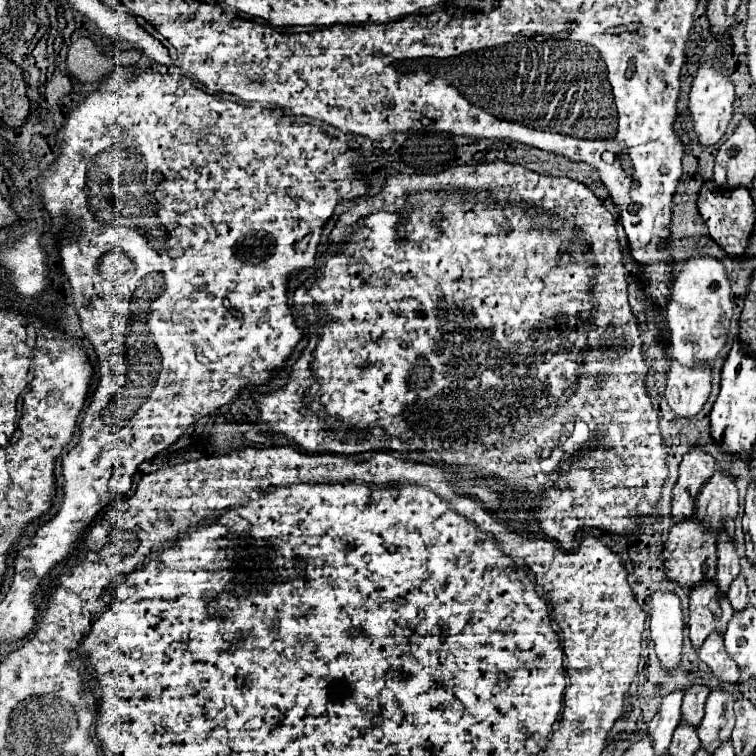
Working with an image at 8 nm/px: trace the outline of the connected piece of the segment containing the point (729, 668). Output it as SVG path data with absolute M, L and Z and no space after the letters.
M710 634L702 648L698 650L700 660L714 672L714 676L722 682L728 684L738 684L740 682L740 670L734 664L734 660L726 654L724 640L720 634Z

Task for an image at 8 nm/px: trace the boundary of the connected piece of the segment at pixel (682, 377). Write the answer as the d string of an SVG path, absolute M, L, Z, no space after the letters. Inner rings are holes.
M678 362L670 364L666 380L666 400L680 418L696 416L708 402L712 390L710 368L686 368Z

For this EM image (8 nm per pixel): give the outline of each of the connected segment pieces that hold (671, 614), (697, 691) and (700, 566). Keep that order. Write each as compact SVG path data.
M654 592L648 598L650 606L650 634L656 646L656 656L662 668L672 674L682 656L682 630L684 616L680 610L680 598L670 592Z
M690 686L682 700L682 720L680 722L696 728L702 722L704 704L706 704L708 694L710 694L710 690L706 686Z
M688 518L684 522L678 522L672 526L668 540L664 542L664 566L668 580L678 582L684 590L694 588L696 584L704 580L714 580L716 572L716 538L714 534L706 532L702 522L696 522L694 518Z

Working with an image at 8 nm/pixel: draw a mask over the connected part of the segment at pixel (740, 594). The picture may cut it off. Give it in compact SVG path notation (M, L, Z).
M738 576L738 578L732 582L732 586L730 586L730 590L728 590L728 600L730 600L730 604L732 604L732 608L734 608L736 612L742 612L742 608L748 606L746 582L744 582L742 576Z

